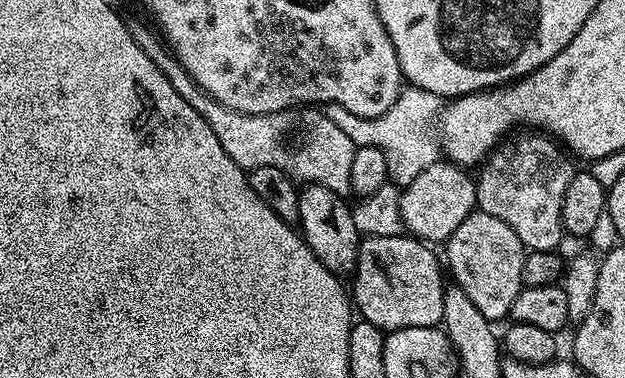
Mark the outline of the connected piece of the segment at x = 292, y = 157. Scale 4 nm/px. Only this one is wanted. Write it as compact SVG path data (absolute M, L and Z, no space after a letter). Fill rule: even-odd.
M148 46L147 56L151 58L153 65L157 65L157 69L161 69L161 73L165 73L169 85L173 85L173 89L177 89L177 93L181 93L181 97L185 97L185 101L189 101L189 105L193 105L193 109L197 109L197 113L201 113L205 121L209 121L209 129L217 133L221 149L225 149L229 157L236 159L244 171L261 169L261 165L273 165L280 167L300 184L315 184L333 189L333 193L344 197L352 194L349 172L356 145L323 115L322 110L307 105L299 110L278 111L276 115L243 115L206 95L197 81L193 81L193 77L185 73L185 69L166 46ZM298 127L304 131L303 144L295 148L287 147L287 135L293 134Z

